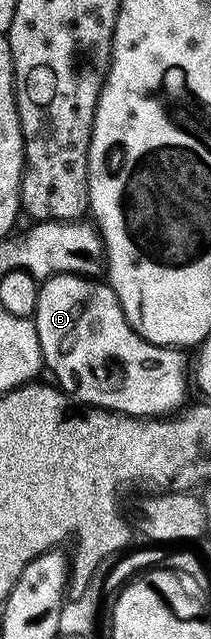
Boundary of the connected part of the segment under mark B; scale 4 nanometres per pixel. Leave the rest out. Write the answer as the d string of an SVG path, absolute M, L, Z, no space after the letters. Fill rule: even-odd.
M80 274L51 275L40 282L34 321L47 373L49 370L56 377L55 385L73 403L88 408L115 410L118 414L130 414L133 418L159 418L175 415L189 401L190 362L184 359L185 351L156 346L138 336L126 320L126 312L122 312L122 304L107 281Z

